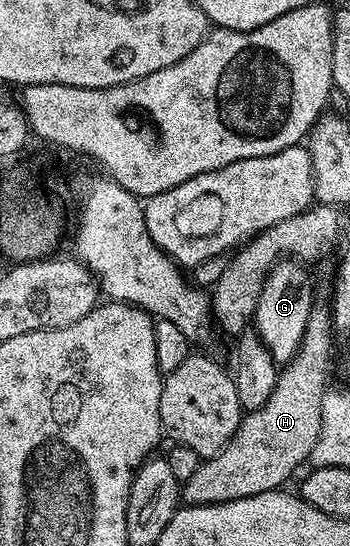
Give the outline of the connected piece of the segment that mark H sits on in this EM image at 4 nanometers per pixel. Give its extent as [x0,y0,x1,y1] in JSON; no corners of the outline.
[180,300,334,505]

